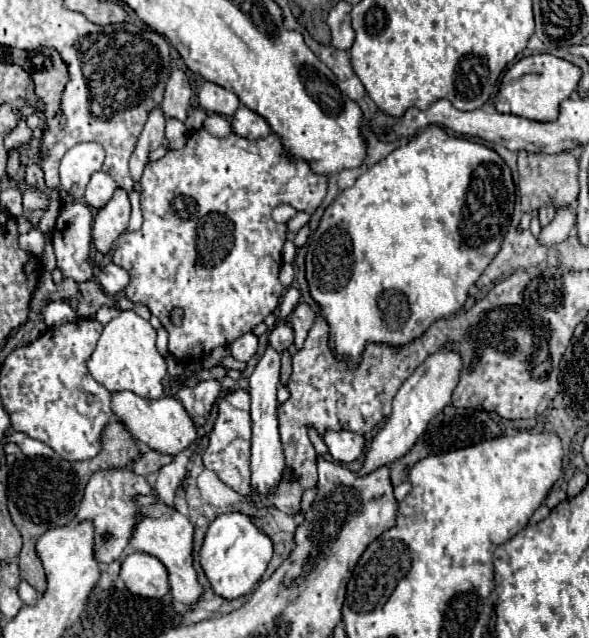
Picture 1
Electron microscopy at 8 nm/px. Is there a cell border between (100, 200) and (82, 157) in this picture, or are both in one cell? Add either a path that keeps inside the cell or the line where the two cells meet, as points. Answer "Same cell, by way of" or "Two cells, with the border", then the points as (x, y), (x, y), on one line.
Two cells, with the border (83, 201), (85, 191), (87, 190), (87, 185), (89, 184), (89, 181), (91, 180), (93, 173), (102, 170)

